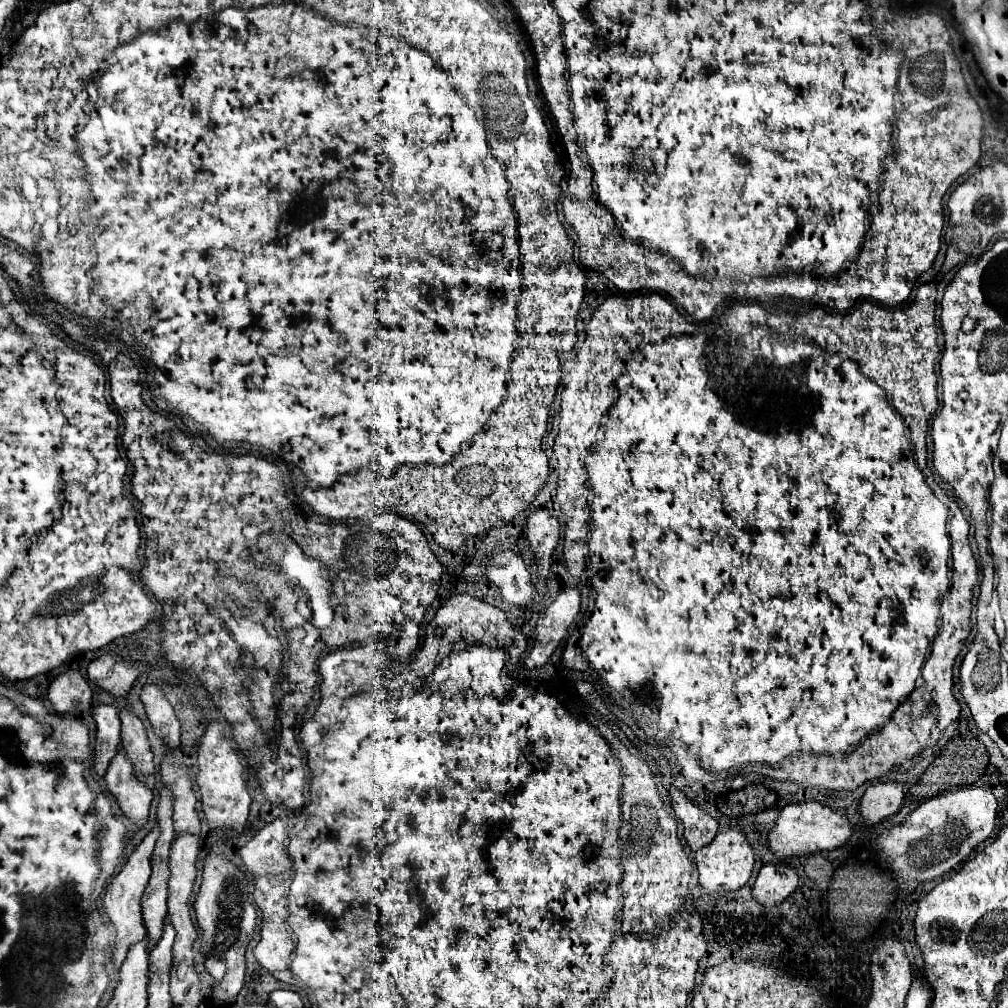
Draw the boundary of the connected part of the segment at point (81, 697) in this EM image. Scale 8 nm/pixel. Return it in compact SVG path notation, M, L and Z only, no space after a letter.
M67 670L53 678L47 698L59 714L81 714L91 706L91 686L79 670Z

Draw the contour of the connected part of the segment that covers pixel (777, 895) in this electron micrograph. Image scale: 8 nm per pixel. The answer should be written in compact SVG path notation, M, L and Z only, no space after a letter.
M769 862L759 870L759 876L753 884L753 896L765 906L775 906L777 902L783 902L791 892L795 892L797 882L797 870L791 864Z

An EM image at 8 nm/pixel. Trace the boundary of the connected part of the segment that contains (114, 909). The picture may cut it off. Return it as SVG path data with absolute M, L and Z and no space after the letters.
M155 826L143 840L141 844L133 850L133 854L127 858L127 864L123 866L123 870L109 882L107 886L107 892L105 892L105 898L103 898L103 904L105 904L105 910L111 918L111 922L115 924L117 928L117 940L115 940L115 948L113 948L113 964L115 968L119 968L125 960L125 954L127 954L127 948L137 942L139 938L143 938L145 934L145 928L143 928L143 918L141 918L141 896L145 892L145 886L147 886L147 880L151 876L151 852L153 852L153 846L159 838L159 826Z

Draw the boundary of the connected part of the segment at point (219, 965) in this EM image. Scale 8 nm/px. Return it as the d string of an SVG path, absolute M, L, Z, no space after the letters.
M207 958L205 968L207 968L207 972L209 972L217 982L223 980L223 974L225 974L225 962L223 962L223 960L219 960L219 958Z

